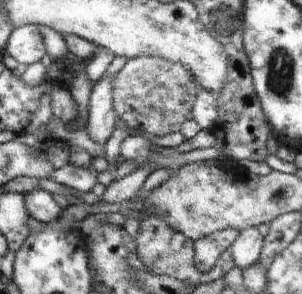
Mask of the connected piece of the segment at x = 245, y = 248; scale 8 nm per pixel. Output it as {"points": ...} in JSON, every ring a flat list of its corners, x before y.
{"points":[[256,225,247,226,239,232,236,240,229,246,236,267,244,270,258,260,263,238]]}

